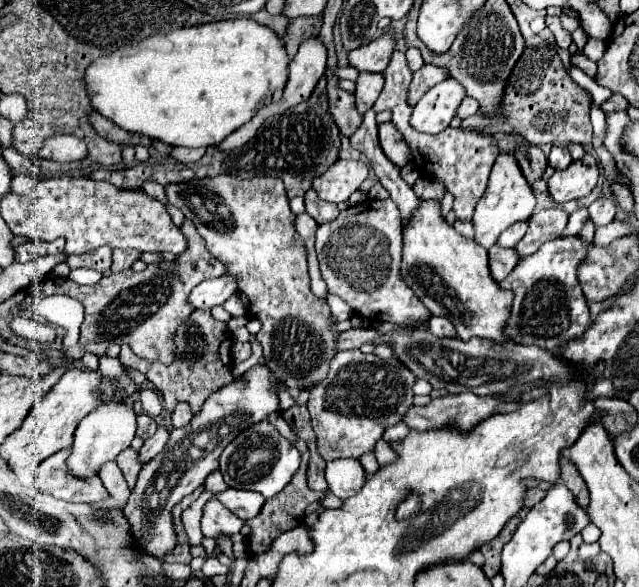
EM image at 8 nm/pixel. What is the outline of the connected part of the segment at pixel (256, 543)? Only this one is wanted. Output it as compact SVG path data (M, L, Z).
M299 438L299 440L294 443L294 446L301 452L301 466L299 466L299 470L293 474L291 482L281 490L281 494L277 494L275 498L269 498L269 500L263 504L259 516L255 516L255 518L251 518L251 520L245 520L245 524L251 528L251 532L249 532L249 536L247 536L247 548L249 548L249 554L251 554L251 556L261 554L261 552L267 552L269 546L273 544L273 540L277 538L277 534L283 534L283 532L291 530L293 526L299 526L299 524L303 522L303 518L305 518L307 506L313 504L315 500L321 500L321 498L325 496L325 494L317 494L317 492L309 490L309 486L307 486L306 472L307 462L309 462L309 448L307 448L307 444Z

